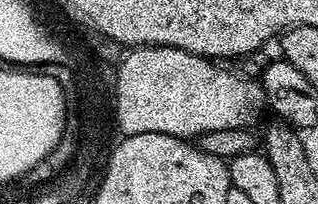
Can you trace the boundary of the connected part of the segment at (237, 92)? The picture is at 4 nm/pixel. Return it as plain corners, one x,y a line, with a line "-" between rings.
133,47
119,60
116,81
120,84
120,108
115,111
114,122
124,135
162,133
181,137
199,137
214,129
248,127
256,110
262,107
262,87
259,82
239,79
223,71
219,62
205,59
173,47

